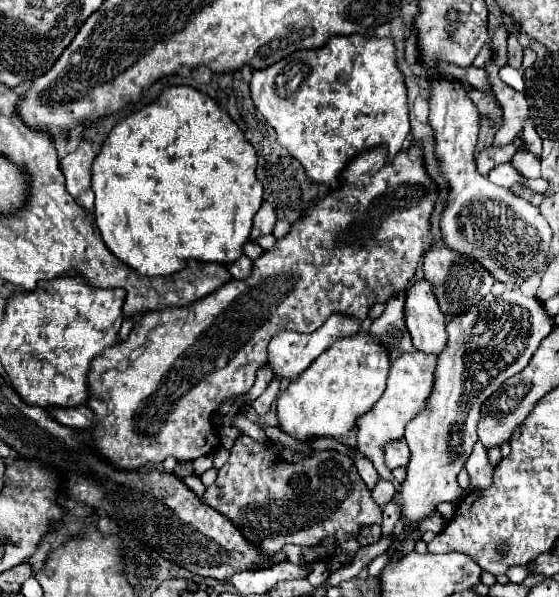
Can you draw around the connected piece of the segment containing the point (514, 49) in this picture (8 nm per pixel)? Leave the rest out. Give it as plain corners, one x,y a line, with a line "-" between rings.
511,34
509,38
507,38
507,56
509,56
509,66
513,66
513,68
521,68
521,58
523,58
523,46
519,44
519,40
517,40
517,36
515,34

